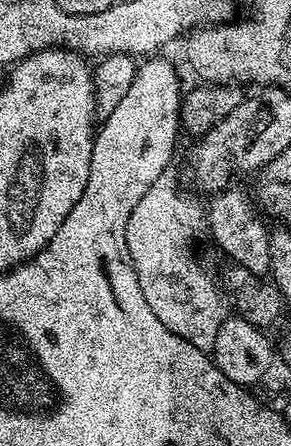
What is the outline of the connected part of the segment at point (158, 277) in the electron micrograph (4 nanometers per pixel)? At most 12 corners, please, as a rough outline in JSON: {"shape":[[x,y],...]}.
{"shape":[[172,172],[126,224],[154,316],[211,351],[221,287],[192,245],[206,214]]}

